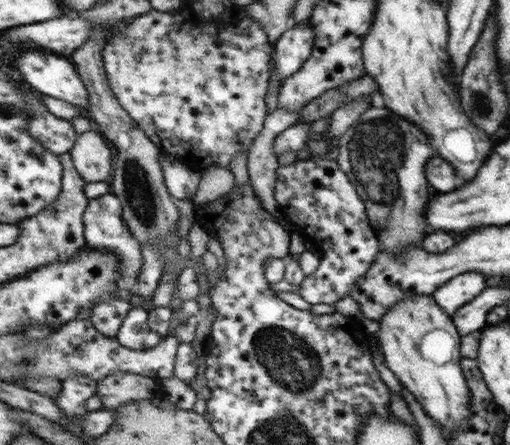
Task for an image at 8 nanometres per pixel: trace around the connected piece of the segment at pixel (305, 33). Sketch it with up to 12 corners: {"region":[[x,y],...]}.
{"region":[[310,22],[286,29],[276,41],[276,72],[298,72],[315,45]]}

